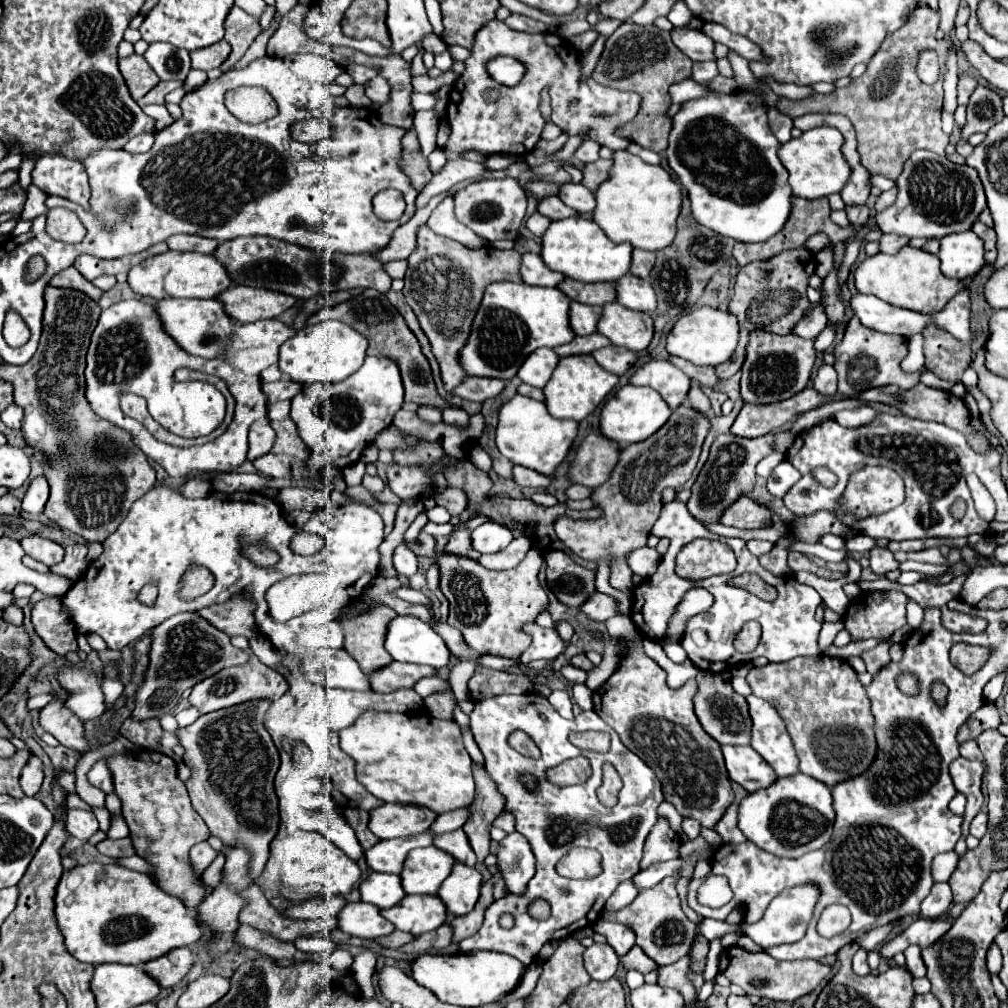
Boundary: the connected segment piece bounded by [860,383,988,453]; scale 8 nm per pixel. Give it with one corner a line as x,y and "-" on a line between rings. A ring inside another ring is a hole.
922,383
914,385
912,389
900,389
896,385
888,385
888,387
876,387
876,389
868,389
864,393
860,393
860,399
864,401
880,401
880,403
888,403
898,407
904,415
914,417
914,419
922,419
922,421
936,421
936,423
944,423
952,429
958,429
960,433
966,435
970,446
979,453
983,453
988,449
988,441
981,435
978,435
972,427
970,427
970,413
964,405
962,399
954,397
948,391
938,391
932,387
926,387

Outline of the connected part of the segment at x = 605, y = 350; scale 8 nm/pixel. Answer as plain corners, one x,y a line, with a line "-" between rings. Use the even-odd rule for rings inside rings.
602,347
592,353
592,357
602,365
606,371
614,375
624,375
634,363
636,363
636,353
626,349
626,347

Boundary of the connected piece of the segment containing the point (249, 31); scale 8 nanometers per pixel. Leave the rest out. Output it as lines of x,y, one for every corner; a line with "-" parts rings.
234,5
224,21
224,29
226,35
224,39
232,45
232,53
230,57
222,63
222,71
230,71
246,53
246,49
250,47
250,43
262,33
260,21
252,15
248,15
246,11
242,11
238,5

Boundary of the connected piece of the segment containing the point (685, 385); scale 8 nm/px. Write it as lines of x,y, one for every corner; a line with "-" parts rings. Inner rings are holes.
648,361
632,375
630,383
648,385
656,389
662,395
662,399
670,405
670,409
676,409
678,405
684,403
692,385
690,377
684,375
670,361

